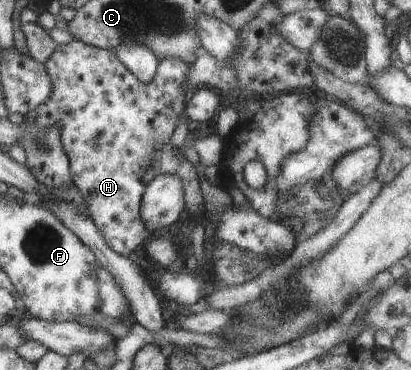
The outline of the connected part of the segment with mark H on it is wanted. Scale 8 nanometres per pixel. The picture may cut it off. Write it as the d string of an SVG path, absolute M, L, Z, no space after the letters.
M73 39L70 43L56 45L54 52L52 52L52 55L44 62L44 65L48 76L51 78L53 91L46 102L35 106L32 111L24 115L24 121L21 125L26 126L30 125L31 122L36 123L37 121L41 121L56 127L60 131L63 149L66 151L67 157L69 158L69 171L73 180L72 184L81 191L82 196L86 200L87 214L98 227L99 233L105 238L107 245L110 246L114 252L128 257L129 254L132 254L132 252L146 240L146 238L150 238L150 233L146 230L140 214L140 201L149 182L154 180L154 177L157 177L158 175L174 175L181 180L186 213L192 212L192 214L202 214L202 212L204 212L204 198L202 197L202 190L200 189L196 166L194 166L184 155L179 154L180 148L177 149L170 143L170 137L177 125L177 118L185 110L187 91L185 87L187 86L187 74L191 69L190 63L187 63L178 57L163 58L158 63L156 74L150 79L150 82L142 82L139 78L134 76L134 73L111 50L101 49L79 41L78 39Z

